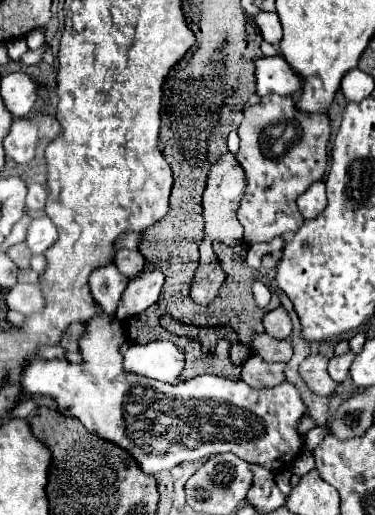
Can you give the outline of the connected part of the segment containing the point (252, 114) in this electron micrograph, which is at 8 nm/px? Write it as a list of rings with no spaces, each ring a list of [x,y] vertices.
[[[266,95],[254,107],[244,111],[244,119],[238,127],[240,135],[240,151],[236,155],[238,163],[246,173],[246,193],[238,207],[238,221],[244,227],[244,241],[252,243],[266,243],[274,237],[284,237],[298,227],[302,227],[304,217],[300,215],[294,199],[308,191],[310,183],[322,181],[326,167],[328,167],[328,139],[330,139],[330,117],[328,113],[306,113],[300,111],[294,97],[282,95]]]

